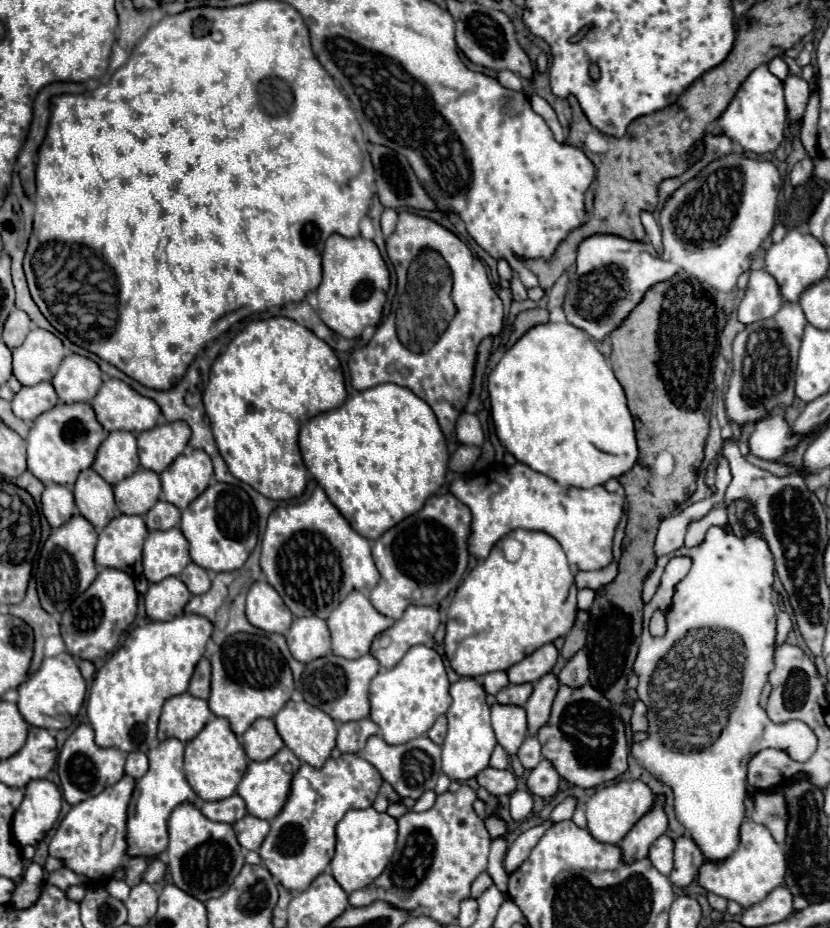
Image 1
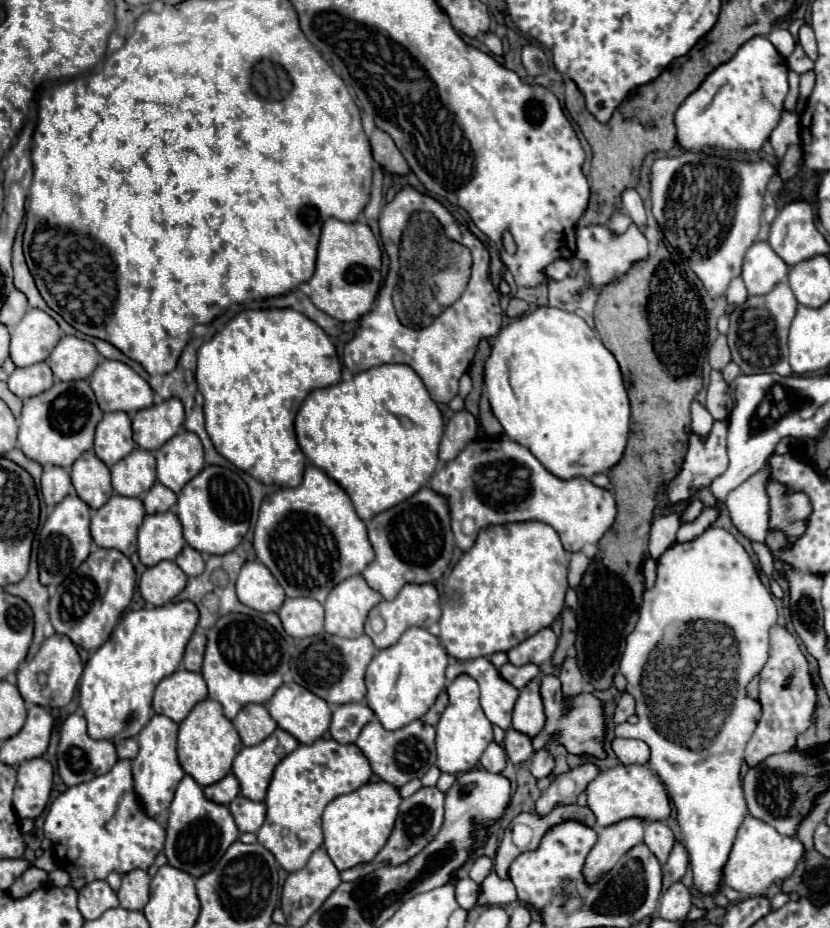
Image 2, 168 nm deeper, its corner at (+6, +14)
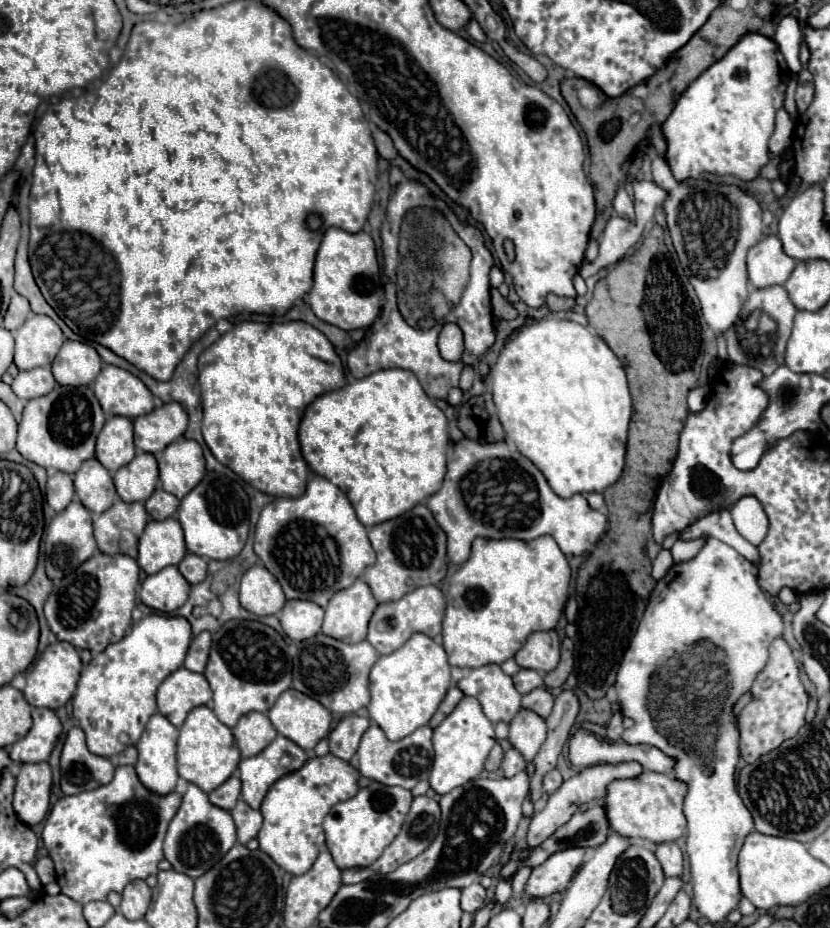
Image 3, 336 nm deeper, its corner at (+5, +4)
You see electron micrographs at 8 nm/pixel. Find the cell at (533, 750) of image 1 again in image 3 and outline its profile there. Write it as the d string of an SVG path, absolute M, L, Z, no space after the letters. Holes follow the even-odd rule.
M509 749L507 753L505 753L505 757L503 757L503 775L505 777L515 777L519 771L523 771L525 767L527 767L527 763L525 763L525 759L519 755L519 751L517 749Z

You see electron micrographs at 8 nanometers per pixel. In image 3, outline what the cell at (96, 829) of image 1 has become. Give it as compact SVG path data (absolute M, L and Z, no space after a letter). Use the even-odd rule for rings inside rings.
M131 765L117 767L113 781L107 785L101 785L93 791L83 791L79 795L61 797L53 805L41 835L49 857L55 863L61 893L85 905L95 899L107 899L109 891L121 893L123 887L135 879L147 879L149 875L157 875L157 865L163 859L163 839L175 811L179 809L179 803L181 797L177 793L169 793L163 797L145 789Z

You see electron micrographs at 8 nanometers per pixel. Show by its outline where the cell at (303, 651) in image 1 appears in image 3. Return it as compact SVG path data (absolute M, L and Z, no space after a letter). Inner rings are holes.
M287 601L283 611L279 613L279 621L283 631L293 641L311 639L311 635L321 633L323 625L323 609L313 601Z

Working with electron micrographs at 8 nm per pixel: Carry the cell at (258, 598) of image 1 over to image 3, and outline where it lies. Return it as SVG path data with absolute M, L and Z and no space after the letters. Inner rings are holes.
M253 565L241 577L239 601L249 613L265 617L281 611L287 599L279 581L263 565Z

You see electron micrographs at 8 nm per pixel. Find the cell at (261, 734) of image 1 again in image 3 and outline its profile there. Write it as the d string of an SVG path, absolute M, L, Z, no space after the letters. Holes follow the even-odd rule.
M257 711L243 715L239 723L233 727L233 737L237 741L241 757L253 757L261 753L275 739L275 735L277 731L271 725L269 717Z

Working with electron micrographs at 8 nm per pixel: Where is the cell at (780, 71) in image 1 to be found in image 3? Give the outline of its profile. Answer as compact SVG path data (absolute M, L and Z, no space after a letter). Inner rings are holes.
M783 17L779 27L777 27L777 33L773 37L773 41L779 45L789 69L793 73L799 73L801 71L801 61L799 61L799 45L803 41L803 35L801 35L801 25L795 17Z

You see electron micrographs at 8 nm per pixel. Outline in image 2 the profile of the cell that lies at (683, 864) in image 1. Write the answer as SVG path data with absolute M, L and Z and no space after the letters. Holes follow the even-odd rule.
M676 843L666 865L662 865L662 871L664 871L664 885L662 885L662 891L666 891L672 883L680 881L680 877L686 873L688 869L688 853L684 849L682 843Z

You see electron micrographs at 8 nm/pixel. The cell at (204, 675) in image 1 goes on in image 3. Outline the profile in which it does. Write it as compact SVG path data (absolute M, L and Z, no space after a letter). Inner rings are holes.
M207 631L199 633L191 641L191 647L189 647L189 653L185 657L183 667L189 671L195 671L195 673L203 673L207 659L209 659L209 647L211 647L211 633L207 633Z

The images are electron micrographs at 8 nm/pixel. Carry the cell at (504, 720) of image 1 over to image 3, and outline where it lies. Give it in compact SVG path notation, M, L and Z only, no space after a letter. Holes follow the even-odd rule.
M499 665L471 669L467 677L457 681L457 687L463 691L463 695L479 699L483 713L491 723L509 723L521 709L519 703L523 697L517 693L511 677L505 675Z

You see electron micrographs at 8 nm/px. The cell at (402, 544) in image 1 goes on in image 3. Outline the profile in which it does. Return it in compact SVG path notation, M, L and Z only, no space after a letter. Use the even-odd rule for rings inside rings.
M423 503L397 519L371 527L369 541L377 553L377 561L365 569L363 579L371 587L377 603L401 599L415 587L437 585L447 573L447 535Z

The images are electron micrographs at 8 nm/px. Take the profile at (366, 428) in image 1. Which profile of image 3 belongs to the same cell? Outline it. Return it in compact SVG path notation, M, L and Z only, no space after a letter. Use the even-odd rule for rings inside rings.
M405 369L375 371L343 389L317 397L299 425L299 443L307 465L321 477L337 485L351 501L357 519L365 527L395 519L435 491L445 477L445 451L449 445L447 419L443 411L425 395L417 377Z

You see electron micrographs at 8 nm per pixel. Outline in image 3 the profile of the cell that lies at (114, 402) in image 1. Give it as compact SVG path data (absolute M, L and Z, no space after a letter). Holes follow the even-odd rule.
M103 365L93 383L95 397L105 415L123 415L135 419L153 411L151 391L129 371L115 365Z

